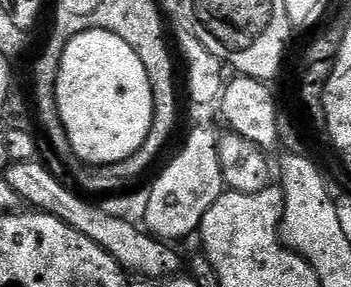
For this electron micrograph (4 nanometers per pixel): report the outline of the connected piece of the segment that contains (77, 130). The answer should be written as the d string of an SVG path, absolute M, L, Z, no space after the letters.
M91 28L73 36L58 70L56 109L79 163L104 168L130 158L146 142L155 117L150 78L142 58L118 34L106 30Z

